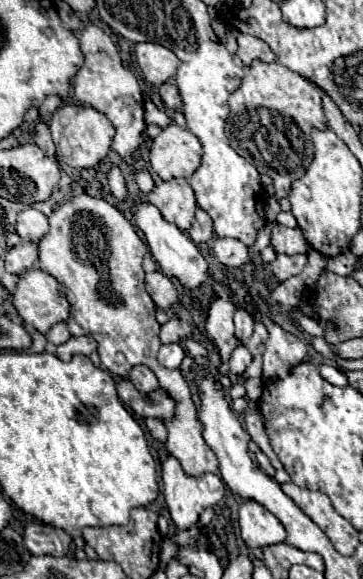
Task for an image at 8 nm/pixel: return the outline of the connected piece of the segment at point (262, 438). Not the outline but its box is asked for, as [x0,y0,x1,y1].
[243,401,283,469]

